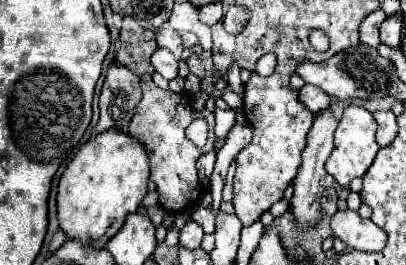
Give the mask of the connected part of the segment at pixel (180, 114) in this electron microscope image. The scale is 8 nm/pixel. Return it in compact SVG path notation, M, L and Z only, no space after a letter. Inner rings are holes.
M150 74L142 78L142 100L136 106L128 134L138 140L150 158L150 180L156 182L156 192L160 194L160 204L166 212L182 212L198 204L200 182L196 178L196 160L214 148L214 114L210 110L194 110L190 100L184 94L174 94L170 90L160 90ZM194 118L204 118L208 122L208 140L202 148L196 148L186 136L184 130Z

